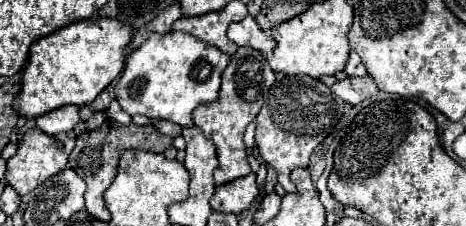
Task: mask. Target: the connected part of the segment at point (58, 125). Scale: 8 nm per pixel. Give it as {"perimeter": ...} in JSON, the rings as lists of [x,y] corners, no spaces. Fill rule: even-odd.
{"perimeter":[[[64,105],[54,111],[48,111],[36,117],[36,127],[48,135],[58,135],[64,131],[72,131],[74,125],[80,121],[76,105]]]}

